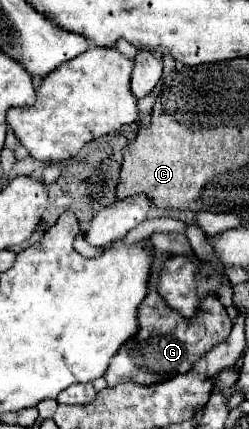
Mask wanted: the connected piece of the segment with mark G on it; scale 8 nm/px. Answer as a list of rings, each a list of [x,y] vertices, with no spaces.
[[[154,233],[150,237],[150,243],[156,251],[152,269],[150,269],[150,283],[148,283],[148,295],[146,301],[140,303],[138,307],[138,321],[140,321],[140,331],[134,337],[134,341],[126,343],[126,347],[122,347],[122,351],[118,351],[118,355],[110,361],[110,367],[106,371],[106,381],[108,387],[116,387],[118,383],[136,383],[136,385],[156,385],[162,383],[174,375],[180,373],[188,373],[190,367],[194,367],[194,363],[198,363],[198,359],[202,355],[206,355],[212,347],[216,347],[218,343],[226,341],[232,329],[232,321],[224,309],[224,305],[220,303],[220,299],[212,293],[206,295],[196,311],[194,317],[182,317],[178,311],[174,311],[172,307],[168,307],[168,303],[162,299],[162,295],[158,293],[158,279],[160,279],[160,267],[164,265],[164,261],[168,259],[168,255],[182,255],[182,257],[190,257],[194,255],[186,235],[180,233]]]

